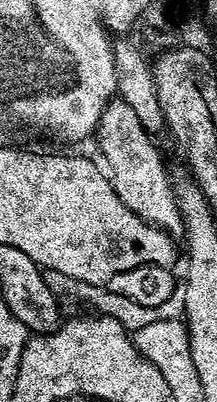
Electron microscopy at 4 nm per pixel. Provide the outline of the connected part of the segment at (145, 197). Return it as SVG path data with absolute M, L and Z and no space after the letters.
M112 100L101 112L99 125L95 127L93 134L96 139L99 137L99 150L103 153L101 162L109 171L111 187L125 206L137 212L141 220L161 227L167 234L182 235L183 217L175 199L173 178L167 175L167 170L151 143L154 142L152 135L141 124L137 112L133 112L133 108L129 108L129 104L121 100Z

